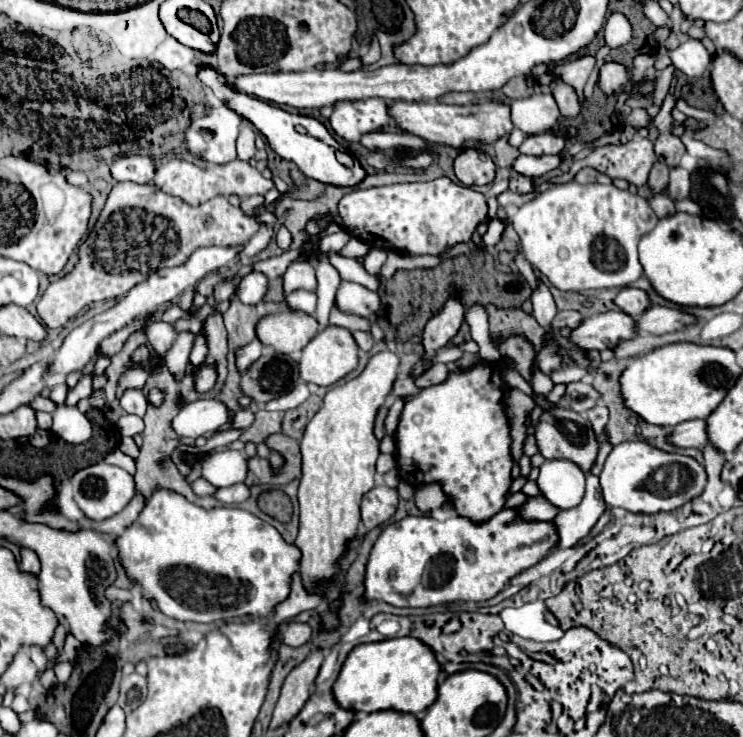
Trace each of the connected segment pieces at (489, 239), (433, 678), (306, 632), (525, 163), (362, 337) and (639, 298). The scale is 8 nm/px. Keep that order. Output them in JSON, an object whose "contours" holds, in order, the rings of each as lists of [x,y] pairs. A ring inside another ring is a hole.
{"contours":[[[[496,217],[491,220],[486,233],[482,236],[483,244],[487,247],[495,246],[501,239],[504,229],[504,222],[500,218]]],[[[404,636],[388,638],[380,642],[356,646],[334,684],[334,696],[342,708],[356,712],[378,712],[378,710],[398,710],[418,714],[432,706],[438,696],[438,674],[440,662],[430,646],[422,640]]],[[[290,622],[286,628],[284,628],[284,644],[288,646],[302,646],[310,640],[310,634],[312,634],[312,626],[310,624],[300,624],[300,622]]],[[[520,156],[512,166],[516,172],[522,176],[534,178],[534,176],[544,176],[546,172],[558,168],[562,164],[562,156]]],[[[354,331],[352,335],[361,350],[369,352],[374,346],[374,339],[370,332]]],[[[622,288],[620,294],[616,296],[614,304],[626,312],[626,314],[632,314],[632,316],[640,316],[646,312],[646,308],[650,306],[650,298],[644,290],[638,290],[638,288]]]]}

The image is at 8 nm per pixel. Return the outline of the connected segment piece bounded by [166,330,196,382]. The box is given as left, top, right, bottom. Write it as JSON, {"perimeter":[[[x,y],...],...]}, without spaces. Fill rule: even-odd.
{"perimeter":[[[182,330],[174,342],[174,346],[166,352],[166,366],[170,370],[170,374],[174,376],[174,380],[184,380],[184,370],[188,364],[188,356],[190,350],[194,346],[194,338],[196,334],[192,334],[190,330]]]}

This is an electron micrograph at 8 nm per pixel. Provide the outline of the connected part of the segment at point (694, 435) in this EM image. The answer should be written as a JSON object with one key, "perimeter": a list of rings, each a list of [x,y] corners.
{"perimeter":[[[704,420],[680,422],[668,434],[668,442],[672,442],[674,446],[682,446],[682,448],[690,448],[690,446],[692,448],[704,448],[708,444],[706,422]]]}

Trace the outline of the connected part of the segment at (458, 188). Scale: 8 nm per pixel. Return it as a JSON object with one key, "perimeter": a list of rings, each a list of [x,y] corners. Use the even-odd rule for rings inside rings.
{"perimeter":[[[436,178],[426,184],[392,184],[370,190],[356,188],[340,200],[338,212],[342,226],[370,248],[396,250],[412,256],[442,256],[452,246],[472,238],[488,216],[488,204],[482,192],[456,184],[450,178]]]}

